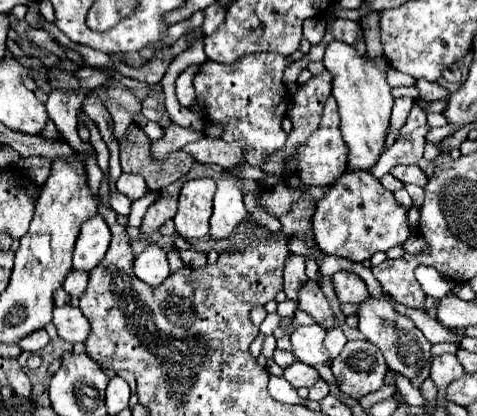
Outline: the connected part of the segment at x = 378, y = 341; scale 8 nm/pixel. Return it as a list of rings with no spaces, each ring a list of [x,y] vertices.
[[[389,294],[381,298],[369,296],[367,300],[363,300],[359,304],[357,318],[359,318],[359,332],[365,336],[365,340],[373,342],[383,352],[391,370],[397,370],[403,376],[413,378],[429,360],[431,344],[427,342],[423,332],[413,324],[411,318],[401,316],[397,310],[393,310],[393,298]]]

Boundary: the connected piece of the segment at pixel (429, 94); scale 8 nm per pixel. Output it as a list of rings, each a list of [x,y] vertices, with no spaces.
[[[415,80],[415,88],[419,90],[419,100],[425,100],[425,102],[433,102],[433,100],[441,100],[441,98],[447,98],[449,92],[439,86],[437,82],[429,82],[429,80]]]

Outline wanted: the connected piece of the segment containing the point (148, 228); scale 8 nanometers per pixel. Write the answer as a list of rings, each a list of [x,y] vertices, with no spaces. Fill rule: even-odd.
[[[159,196],[149,206],[149,210],[143,218],[143,224],[141,224],[141,232],[153,232],[161,224],[165,224],[169,218],[173,218],[177,212],[177,204],[179,204],[177,196]]]

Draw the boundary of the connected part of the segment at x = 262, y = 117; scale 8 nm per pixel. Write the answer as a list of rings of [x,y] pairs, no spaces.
[[[273,52],[241,56],[241,60],[235,60],[233,64],[207,60],[193,80],[197,102],[191,110],[203,114],[211,122],[221,122],[225,126],[221,138],[225,142],[243,142],[245,160],[251,166],[261,166],[273,152],[281,150],[287,140],[287,134],[281,128],[287,110],[287,88],[281,78],[283,70],[291,64],[291,58]]]

